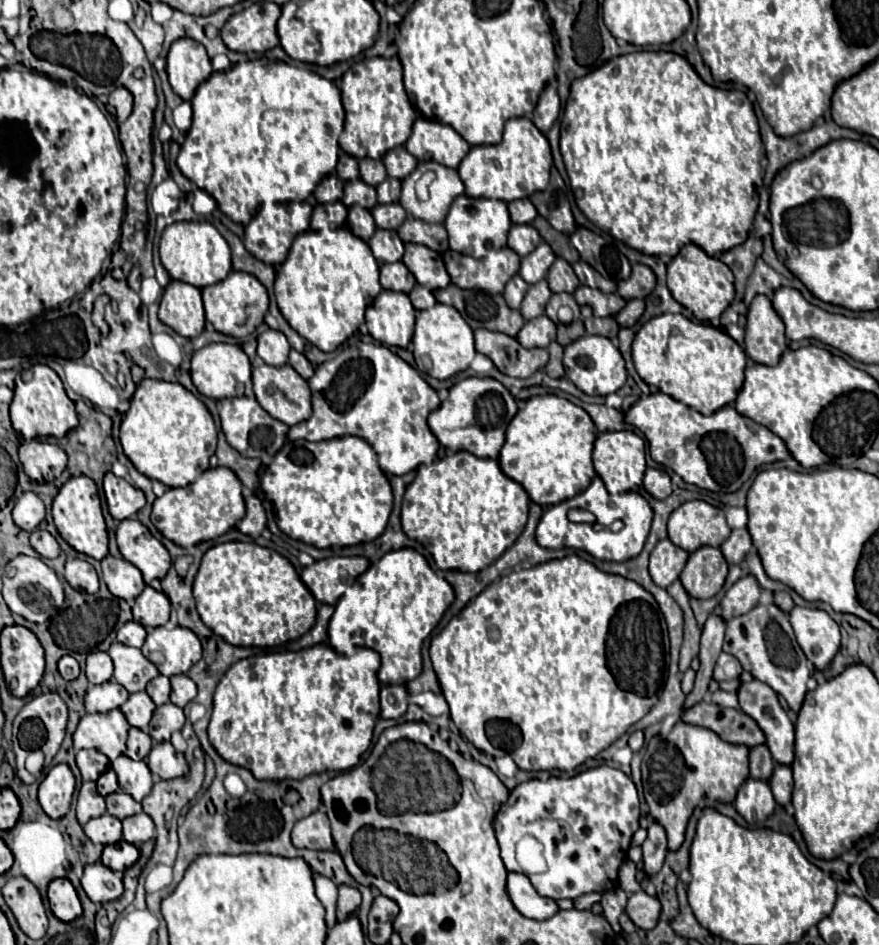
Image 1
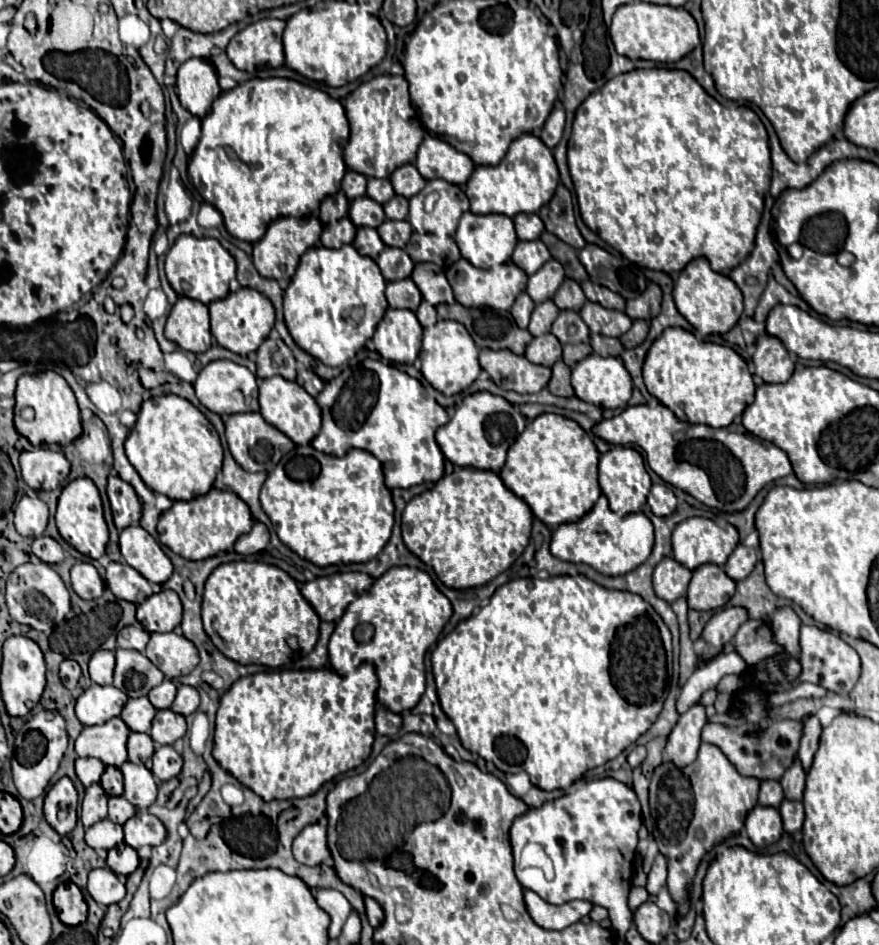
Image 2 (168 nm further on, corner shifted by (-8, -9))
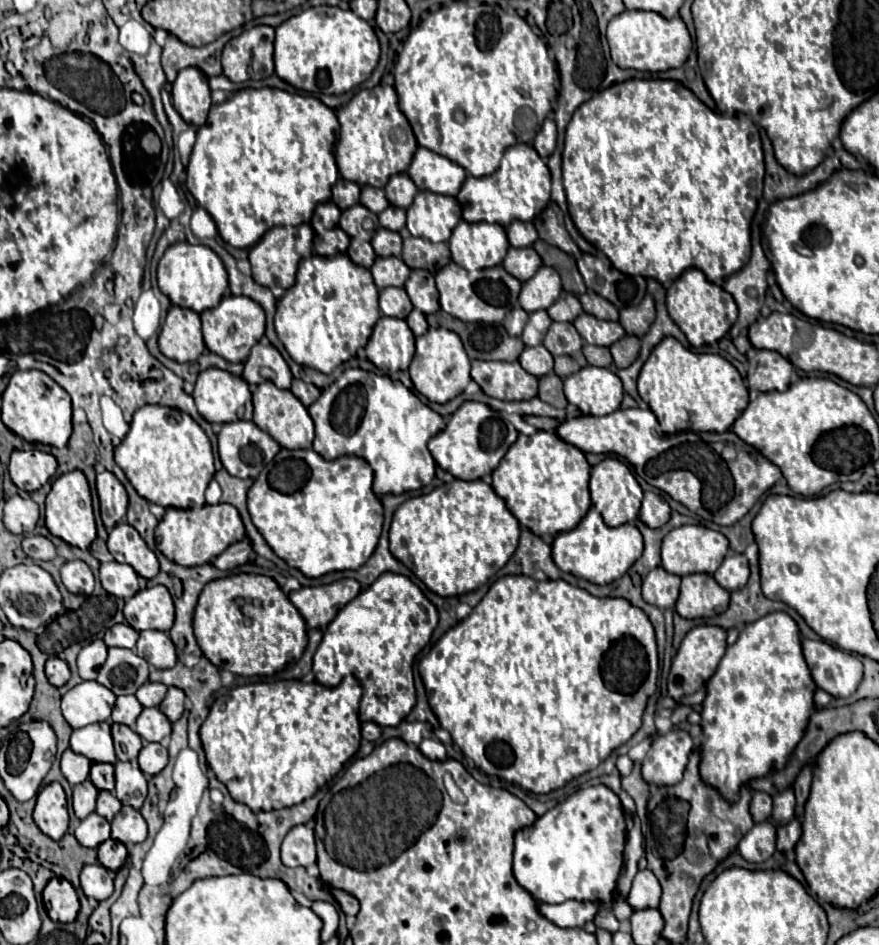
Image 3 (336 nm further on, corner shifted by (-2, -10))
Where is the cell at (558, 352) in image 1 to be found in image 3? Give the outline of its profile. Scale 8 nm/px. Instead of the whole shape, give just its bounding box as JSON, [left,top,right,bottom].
[539,373,567,409]

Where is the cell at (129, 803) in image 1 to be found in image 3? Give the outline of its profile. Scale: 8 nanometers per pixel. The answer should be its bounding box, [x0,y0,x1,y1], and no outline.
[95,791,121,821]

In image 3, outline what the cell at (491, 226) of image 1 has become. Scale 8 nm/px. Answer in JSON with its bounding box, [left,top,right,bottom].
[449,221,507,271]

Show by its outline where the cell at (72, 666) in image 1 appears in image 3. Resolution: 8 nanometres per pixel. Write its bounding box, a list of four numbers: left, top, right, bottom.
[45,657,69,687]

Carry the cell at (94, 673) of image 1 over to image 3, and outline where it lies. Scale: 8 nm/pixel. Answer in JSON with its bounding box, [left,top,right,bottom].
[77,639,107,681]

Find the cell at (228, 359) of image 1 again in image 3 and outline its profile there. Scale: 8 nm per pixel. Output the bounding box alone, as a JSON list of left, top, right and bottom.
[193,369,253,423]

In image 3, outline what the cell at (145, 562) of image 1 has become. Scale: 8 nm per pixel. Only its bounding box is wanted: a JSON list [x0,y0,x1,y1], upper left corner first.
[107,523,159,579]

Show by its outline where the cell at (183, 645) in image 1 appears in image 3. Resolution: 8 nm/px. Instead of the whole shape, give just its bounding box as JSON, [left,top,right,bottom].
[135,631,177,669]

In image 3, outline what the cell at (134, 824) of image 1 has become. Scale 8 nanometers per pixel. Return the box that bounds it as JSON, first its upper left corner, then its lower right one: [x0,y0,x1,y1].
[111,805,147,845]

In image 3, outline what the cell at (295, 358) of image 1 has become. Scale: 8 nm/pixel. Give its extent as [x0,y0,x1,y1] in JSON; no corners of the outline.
[291,379,321,407]

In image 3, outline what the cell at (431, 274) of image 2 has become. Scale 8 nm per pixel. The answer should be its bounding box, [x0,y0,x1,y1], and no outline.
[405,269,439,315]

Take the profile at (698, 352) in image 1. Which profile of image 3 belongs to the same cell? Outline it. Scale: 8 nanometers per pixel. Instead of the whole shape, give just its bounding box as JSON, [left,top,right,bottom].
[639,337,749,433]

